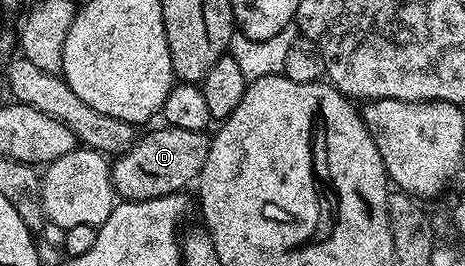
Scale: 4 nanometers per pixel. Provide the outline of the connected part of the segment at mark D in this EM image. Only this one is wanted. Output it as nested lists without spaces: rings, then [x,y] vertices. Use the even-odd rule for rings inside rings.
[[[161,127],[137,138],[134,144],[113,158],[110,166],[110,178],[114,184],[115,194],[127,201],[147,201],[163,197],[169,193],[180,193],[197,182],[204,167],[204,159],[208,159],[211,134],[206,131],[184,131],[180,127]]]

